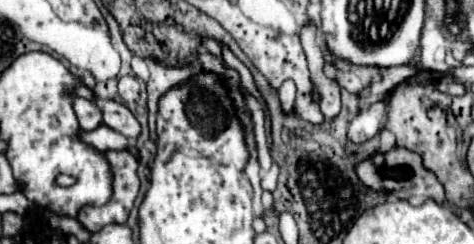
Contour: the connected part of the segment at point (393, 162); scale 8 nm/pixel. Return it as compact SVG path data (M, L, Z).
M393 148L391 152L383 154L383 156L373 156L371 160L359 162L355 166L359 180L369 186L371 190L385 190L397 198L403 198L407 202L411 202L413 206L421 206L425 200L435 200L437 204L445 202L445 192L443 186L439 184L439 180L435 178L435 174L431 174L423 164L421 158L411 152L411 150L403 150L403 148Z

